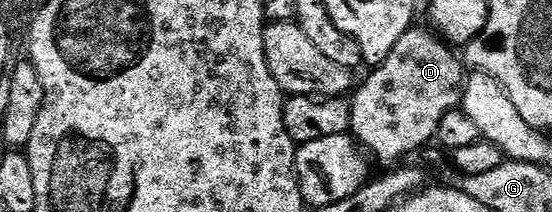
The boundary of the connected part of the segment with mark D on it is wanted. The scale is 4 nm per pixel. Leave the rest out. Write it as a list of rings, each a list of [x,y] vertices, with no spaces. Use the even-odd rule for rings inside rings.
[[[413,26],[406,34],[402,34],[402,38],[398,38],[398,46],[394,46],[394,50],[390,50],[387,58],[369,71],[372,73],[365,78],[361,88],[359,85],[355,89],[350,100],[352,106],[351,135],[361,149],[369,153],[372,151],[382,163],[388,164],[384,166],[395,165],[398,162],[395,160],[408,156],[411,152],[419,153],[435,137],[438,122],[442,122],[442,114],[457,111],[464,99],[465,61],[440,36],[433,34],[427,27],[425,28]]]

